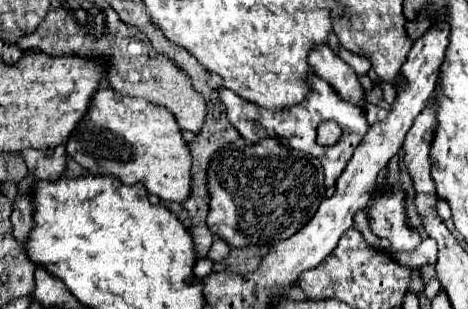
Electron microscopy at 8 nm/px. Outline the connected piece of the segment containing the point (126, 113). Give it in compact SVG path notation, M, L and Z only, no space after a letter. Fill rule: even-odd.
M106 81L96 91L90 111L68 139L68 155L92 175L114 175L126 185L142 183L164 201L184 203L190 197L192 155L178 121L164 107L118 95Z

